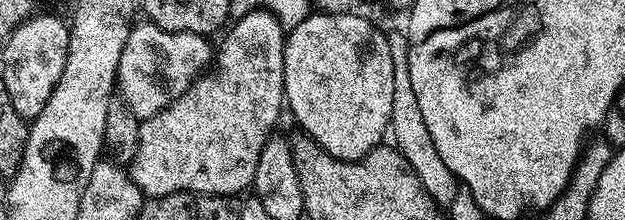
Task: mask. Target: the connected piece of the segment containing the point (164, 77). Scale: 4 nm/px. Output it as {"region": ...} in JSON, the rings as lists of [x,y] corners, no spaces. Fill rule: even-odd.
{"region":[[[143,20],[141,24],[132,25],[129,32],[129,40],[125,40],[125,52],[121,52],[121,64],[119,65],[119,77],[117,79],[117,90],[124,102],[129,104],[129,108],[139,119],[152,118],[157,116],[157,112],[164,110],[169,104],[173,104],[186,92],[195,82],[204,77],[208,73],[207,65],[213,62],[213,46],[210,46],[208,39],[201,34],[186,34],[185,32],[165,32],[161,28],[157,28],[152,22]]]}

